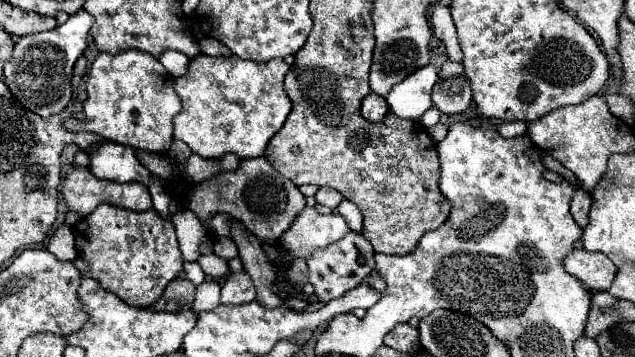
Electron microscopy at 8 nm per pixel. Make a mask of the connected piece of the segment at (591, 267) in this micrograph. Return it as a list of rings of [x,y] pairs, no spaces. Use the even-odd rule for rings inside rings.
[[[573,249],[563,259],[563,267],[569,275],[577,277],[591,293],[607,291],[617,273],[615,263],[607,255],[591,253],[587,249]]]

